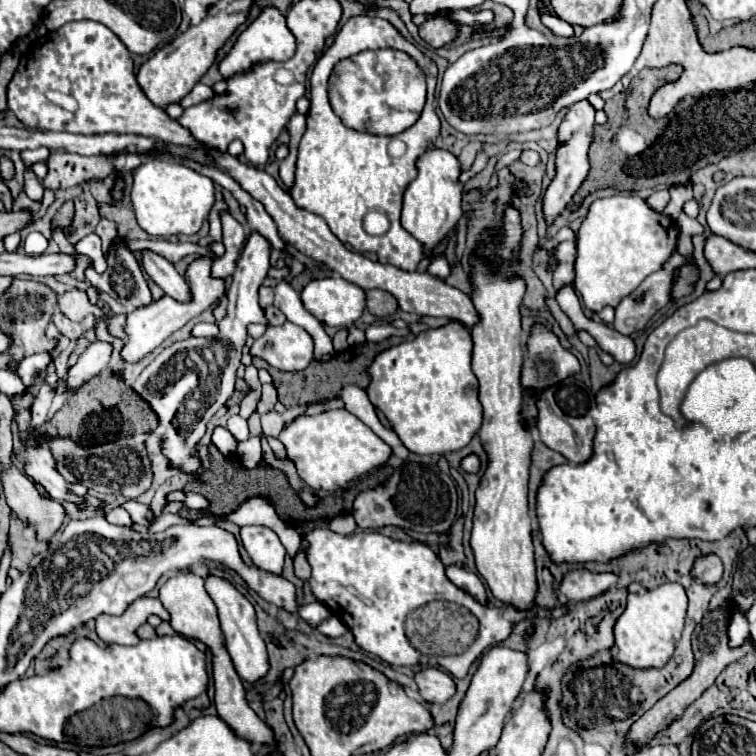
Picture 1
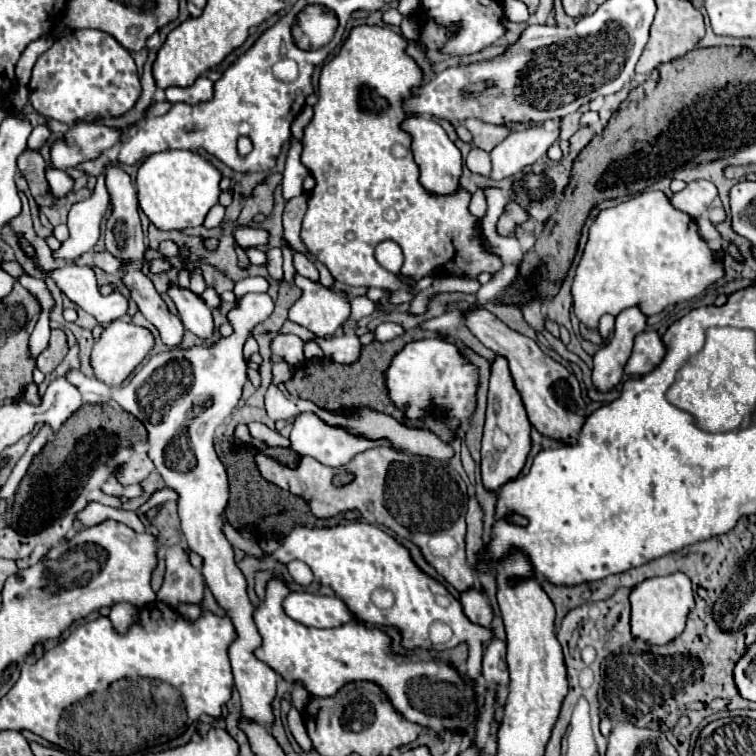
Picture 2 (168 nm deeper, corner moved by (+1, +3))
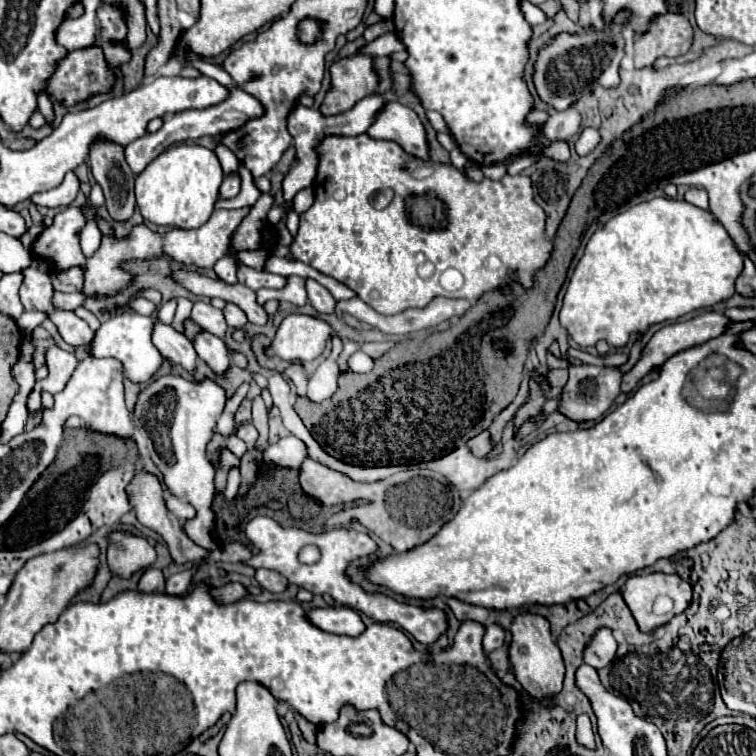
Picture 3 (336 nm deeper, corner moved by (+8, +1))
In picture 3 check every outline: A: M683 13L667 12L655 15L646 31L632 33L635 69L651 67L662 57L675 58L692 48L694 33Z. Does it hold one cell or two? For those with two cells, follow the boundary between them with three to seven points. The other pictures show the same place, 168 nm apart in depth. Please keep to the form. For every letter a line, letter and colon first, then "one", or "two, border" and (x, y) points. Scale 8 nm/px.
A: one

